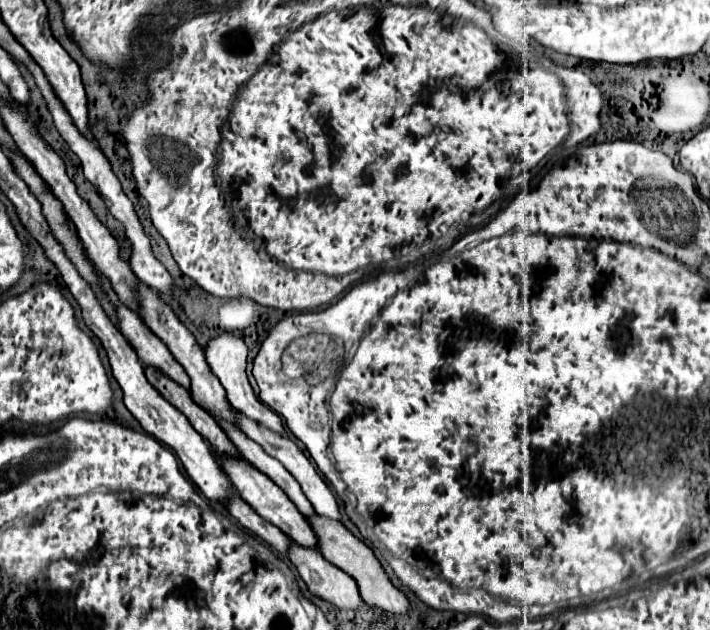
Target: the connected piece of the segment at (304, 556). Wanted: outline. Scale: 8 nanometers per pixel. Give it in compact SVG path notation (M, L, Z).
M291 543L289 559L297 567L301 579L313 595L333 603L339 609L361 609L363 601L355 579L327 559L323 559L321 553L307 551Z

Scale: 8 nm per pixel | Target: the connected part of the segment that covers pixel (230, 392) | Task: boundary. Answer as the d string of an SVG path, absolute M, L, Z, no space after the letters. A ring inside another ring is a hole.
M221 333L221 335L217 335L215 339L209 341L209 345L205 349L205 357L207 357L207 363L209 363L211 371L217 375L217 379L225 387L227 399L231 401L231 407L235 411L239 411L247 419L251 419L251 421L255 421L255 423L259 423L259 425L263 425L263 427L279 433L279 435L285 435L281 417L275 411L271 411L267 405L263 405L255 397L255 393L253 393L253 389L251 389L251 385L247 381L247 375L245 375L245 367L247 367L247 345L243 343L243 339L231 335L231 333Z

